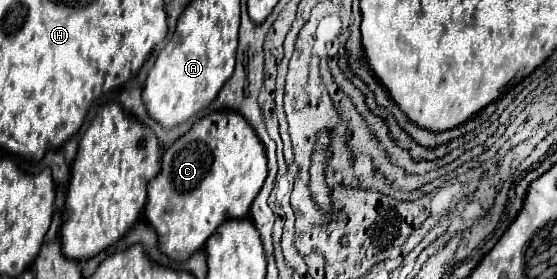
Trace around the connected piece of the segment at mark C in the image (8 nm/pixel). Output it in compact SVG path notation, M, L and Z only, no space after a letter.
M217 111L199 119L183 137L165 149L161 159L161 173L147 187L145 217L159 235L161 251L175 261L189 259L189 255L205 247L205 241L223 221L247 217L249 207L261 191L265 179L265 147L243 115L235 111Z

